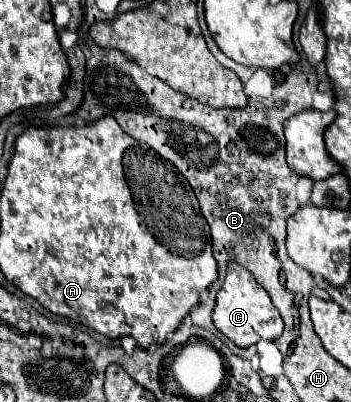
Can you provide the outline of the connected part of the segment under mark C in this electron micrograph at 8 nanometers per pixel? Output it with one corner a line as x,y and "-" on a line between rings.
228,263
228,273
224,279
222,289
216,295
216,307
212,311
212,321
216,329
226,335
238,347
256,345
260,339
274,341
284,331
284,321
278,309
272,305
270,295
264,293
264,287
256,283
252,273
236,263

